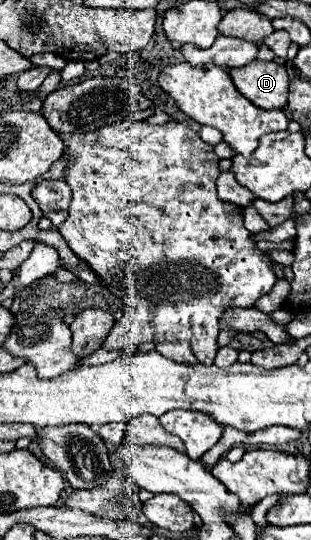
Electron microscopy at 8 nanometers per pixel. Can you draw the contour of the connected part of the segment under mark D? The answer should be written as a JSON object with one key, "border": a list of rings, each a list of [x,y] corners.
{"border":[[[253,60],[241,68],[225,68],[235,88],[259,108],[283,108],[287,104],[289,76],[277,62]]]}

